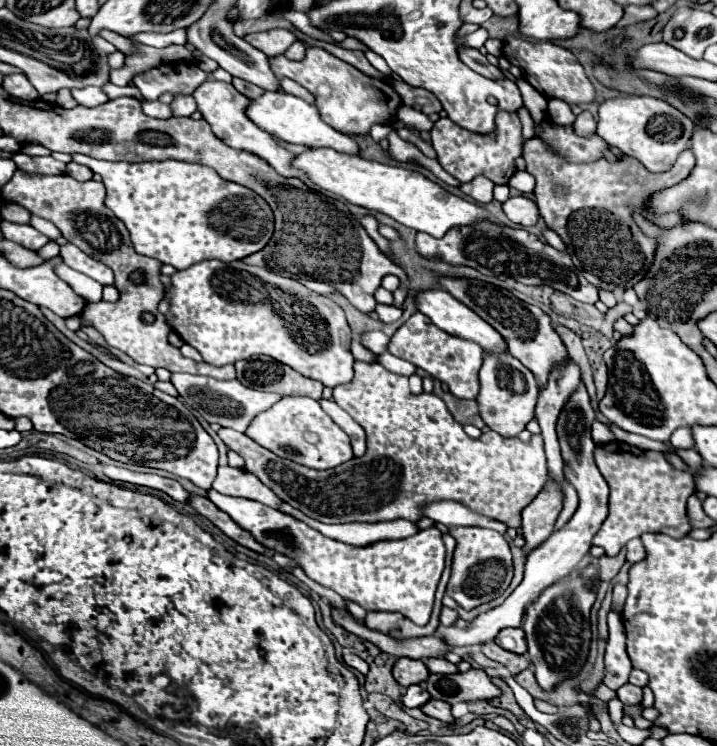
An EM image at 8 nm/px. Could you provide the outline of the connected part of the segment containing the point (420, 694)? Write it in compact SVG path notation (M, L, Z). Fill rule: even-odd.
M411 685L405 689L401 701L405 707L421 707L431 699L431 695L427 695L427 691L421 685Z

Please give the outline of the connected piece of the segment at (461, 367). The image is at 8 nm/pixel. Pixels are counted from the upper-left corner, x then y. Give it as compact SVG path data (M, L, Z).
M421 313L411 315L409 321L405 321L395 331L395 335L391 337L391 343L387 343L387 351L399 359L405 359L421 367L435 379L447 383L449 391L459 399L475 399L479 393L477 373L483 363L483 349L477 343L471 343L467 339L455 339L453 335L439 331L439 327L435 327L431 319L427 319Z

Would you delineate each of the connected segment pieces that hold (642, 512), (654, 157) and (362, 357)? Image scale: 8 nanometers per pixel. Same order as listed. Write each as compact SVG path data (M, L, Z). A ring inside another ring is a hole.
M619 441L595 447L595 463L611 489L609 515L595 535L595 545L603 547L605 555L615 557L629 539L643 533L665 533L673 539L687 537L691 531L687 499L695 491L691 473L677 471L661 453L643 451Z
M621 95L617 99L601 103L599 107L599 137L603 137L609 145L621 149L625 155L639 159L651 173L667 171L675 163L677 155L689 145L693 131L695 123L661 99Z
M357 339L351 341L351 353L353 353L353 357L355 357L357 361L375 361L375 359L377 359L377 357L375 357L371 351L367 351Z

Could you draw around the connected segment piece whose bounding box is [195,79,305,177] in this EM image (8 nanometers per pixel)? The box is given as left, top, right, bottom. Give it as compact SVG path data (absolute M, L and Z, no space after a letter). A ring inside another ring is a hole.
M211 79L211 81L203 83L195 91L195 99L197 99L197 109L201 111L203 119L211 125L213 133L217 135L217 139L223 139L223 143L227 143L233 149L259 155L261 159L265 159L283 177L303 177L305 175L303 171L293 167L295 155L291 151L281 147L269 133L261 131L255 123L251 123L251 119L247 119L247 115L243 111L247 109L249 99L245 95L241 95L237 89L233 89L231 83L221 83L221 81Z

